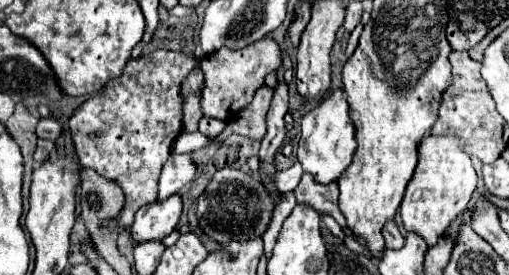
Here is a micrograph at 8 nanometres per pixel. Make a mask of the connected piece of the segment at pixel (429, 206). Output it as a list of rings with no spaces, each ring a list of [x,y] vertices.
[[[425,137],[419,143],[419,165],[401,201],[403,227],[417,233],[427,241],[429,247],[433,247],[445,235],[451,221],[461,217],[461,213],[467,209],[475,185],[477,173],[469,155],[463,151],[463,141],[459,137]]]

